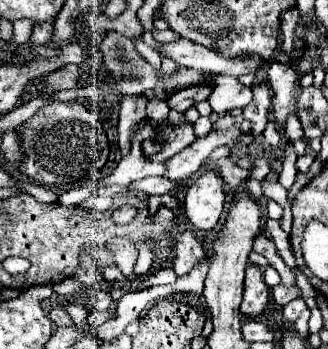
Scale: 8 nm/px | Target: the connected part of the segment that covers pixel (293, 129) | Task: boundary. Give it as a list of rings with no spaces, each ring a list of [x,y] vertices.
[[[294,114],[288,117],[286,131],[288,131],[288,137],[293,141],[302,140],[302,138],[304,138],[304,130],[302,130],[300,120],[298,120]]]

